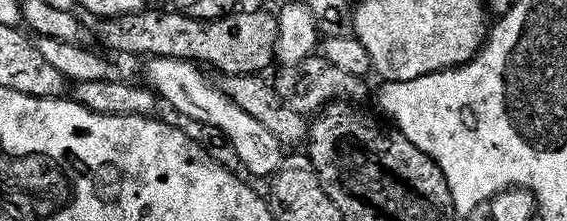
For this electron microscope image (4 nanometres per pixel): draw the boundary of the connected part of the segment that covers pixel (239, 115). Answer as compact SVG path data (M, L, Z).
M155 57L148 62L148 65L150 81L148 84L153 92L159 95L160 100L164 104L166 101L175 112L197 121L198 126L210 125L218 128L235 147L236 154L241 160L240 168L244 172L249 172L253 177L269 179L280 171L281 163L285 160L287 153L279 143L279 139L275 139L275 135L271 135L271 131L267 131L267 127L259 123L259 119L251 119L251 115L247 115L243 107L235 107L235 103L231 103L231 99L223 95L220 87L214 82L212 85L201 74L204 72L194 62Z

